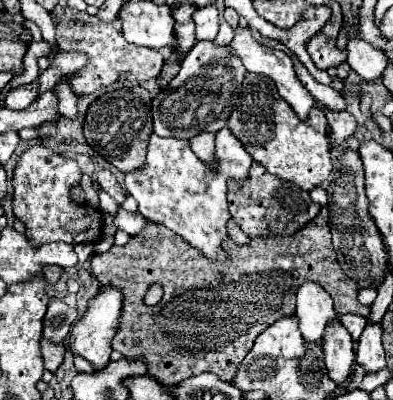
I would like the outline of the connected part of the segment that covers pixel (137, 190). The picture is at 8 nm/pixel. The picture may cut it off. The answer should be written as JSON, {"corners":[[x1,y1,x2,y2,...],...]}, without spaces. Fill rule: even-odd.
{"corners":[[228,127,218,131,214,165,206,165,196,153,190,149,188,139,176,137,160,137,152,133,148,137,148,153,146,163,140,169,126,173,126,191,138,201,138,211,150,219,166,225,184,241,190,241,190,247,200,251,206,259,224,263,230,255,224,249,224,241,228,239,228,179,238,183,246,181,250,175,252,157,246,153,242,143,232,135]]}

